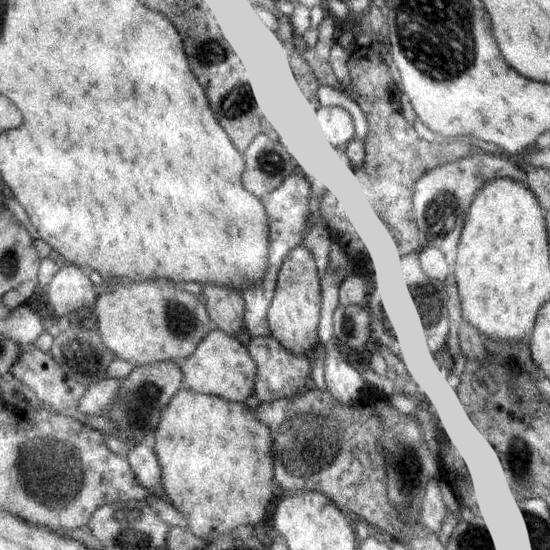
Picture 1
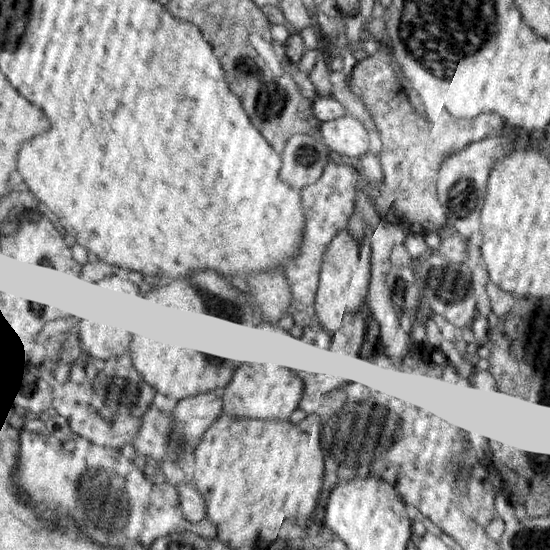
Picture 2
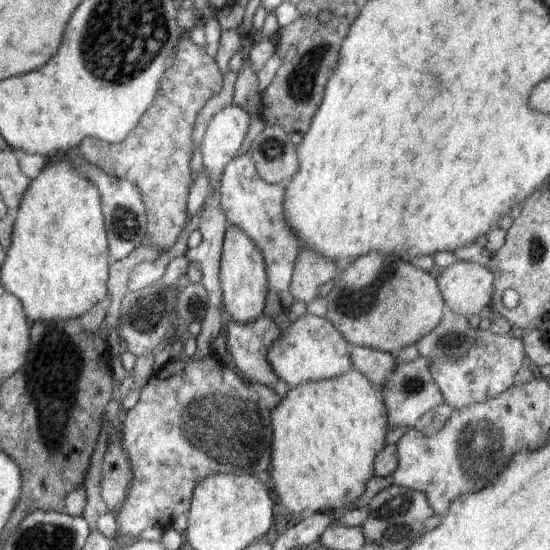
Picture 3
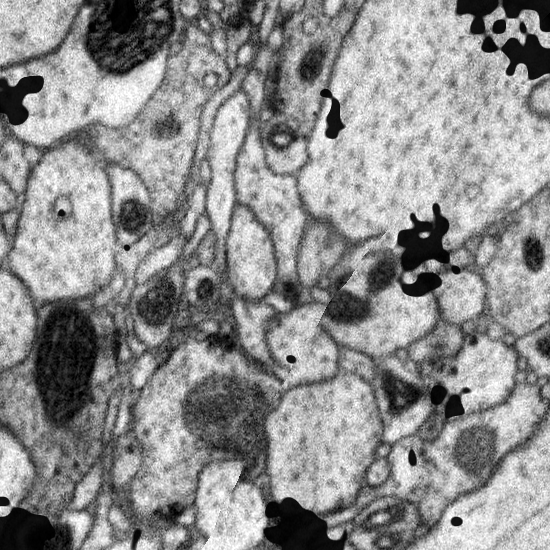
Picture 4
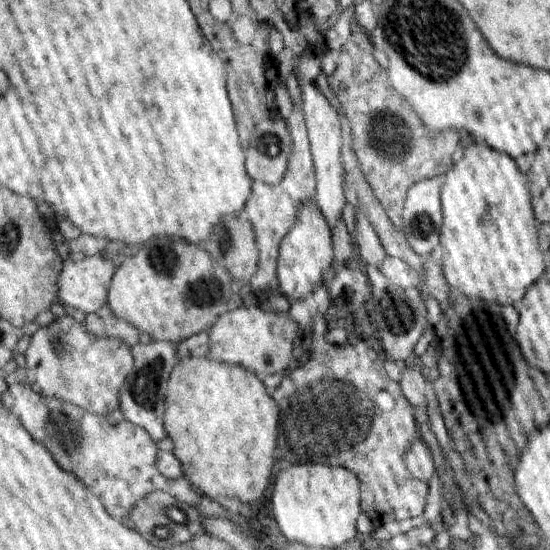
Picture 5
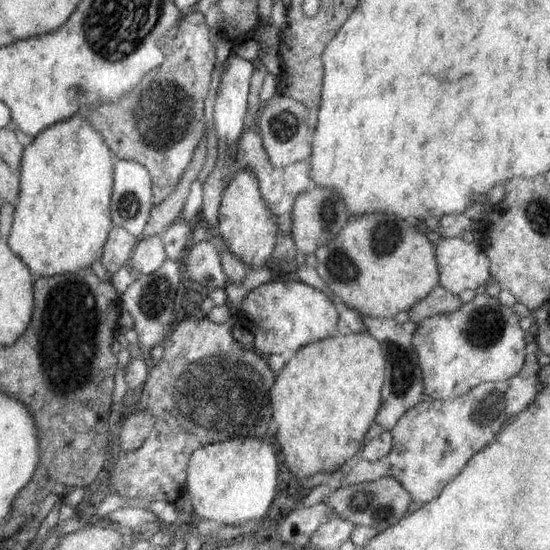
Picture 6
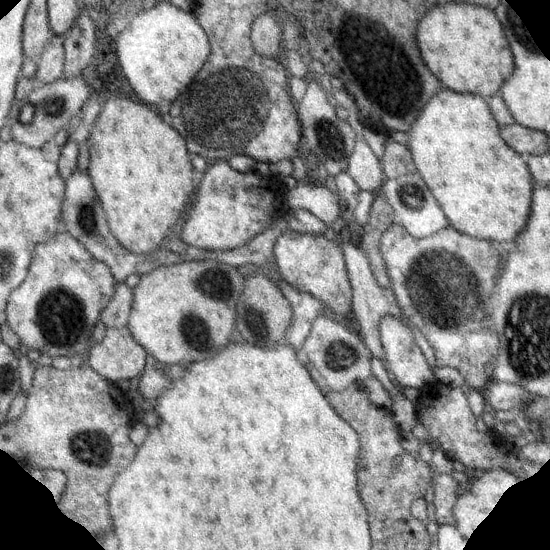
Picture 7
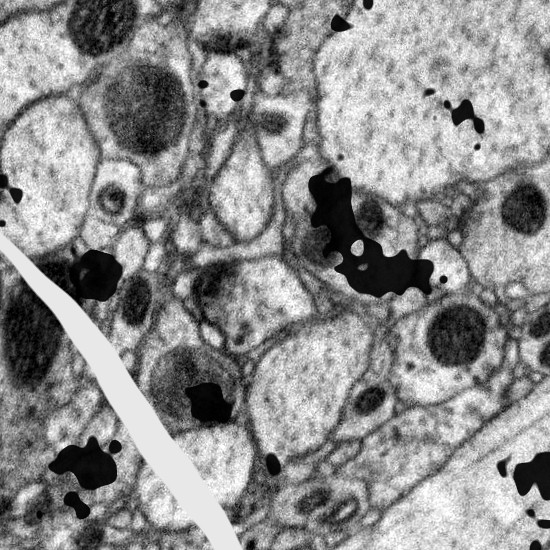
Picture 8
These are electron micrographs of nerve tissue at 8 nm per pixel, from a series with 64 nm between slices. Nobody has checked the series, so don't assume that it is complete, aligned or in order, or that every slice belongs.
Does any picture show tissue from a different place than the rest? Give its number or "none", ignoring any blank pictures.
none

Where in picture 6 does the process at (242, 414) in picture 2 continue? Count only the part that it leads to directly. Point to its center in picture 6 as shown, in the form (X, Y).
(284, 315)

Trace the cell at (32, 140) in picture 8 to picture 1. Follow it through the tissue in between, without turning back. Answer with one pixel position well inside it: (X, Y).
(502, 268)

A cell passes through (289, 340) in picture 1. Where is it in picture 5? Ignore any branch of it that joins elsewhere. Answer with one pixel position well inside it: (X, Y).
(306, 252)

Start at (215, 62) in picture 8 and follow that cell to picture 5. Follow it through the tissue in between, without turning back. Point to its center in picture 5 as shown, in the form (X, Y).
(322, 121)

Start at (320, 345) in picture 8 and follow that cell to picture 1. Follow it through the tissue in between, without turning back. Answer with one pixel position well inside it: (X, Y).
(218, 457)

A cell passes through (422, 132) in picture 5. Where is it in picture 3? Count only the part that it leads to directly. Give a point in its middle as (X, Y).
(156, 159)

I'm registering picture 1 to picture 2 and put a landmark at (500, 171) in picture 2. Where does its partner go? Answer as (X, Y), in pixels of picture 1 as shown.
(479, 188)

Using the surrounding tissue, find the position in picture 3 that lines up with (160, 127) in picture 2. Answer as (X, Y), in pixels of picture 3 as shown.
(409, 109)

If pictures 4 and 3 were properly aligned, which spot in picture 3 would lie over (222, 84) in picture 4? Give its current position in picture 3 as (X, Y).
(216, 93)

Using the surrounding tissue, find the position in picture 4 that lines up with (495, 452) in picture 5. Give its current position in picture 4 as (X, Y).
(60, 443)

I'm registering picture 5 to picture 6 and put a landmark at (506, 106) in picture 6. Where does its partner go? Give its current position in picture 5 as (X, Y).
(45, 122)

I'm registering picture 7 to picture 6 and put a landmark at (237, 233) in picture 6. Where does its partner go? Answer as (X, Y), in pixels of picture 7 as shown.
(310, 242)

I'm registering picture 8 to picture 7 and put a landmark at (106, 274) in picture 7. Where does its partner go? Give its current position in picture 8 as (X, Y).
(398, 336)

